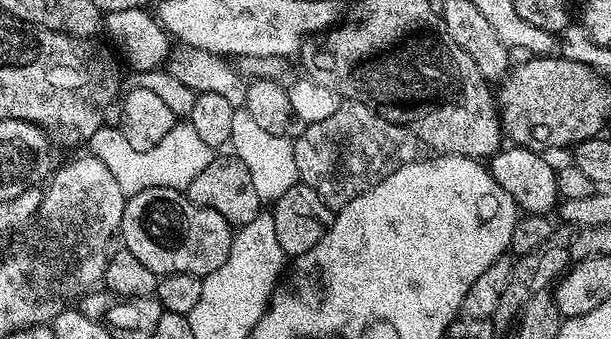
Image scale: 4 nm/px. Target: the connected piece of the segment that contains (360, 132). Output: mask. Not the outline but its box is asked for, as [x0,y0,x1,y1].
[294,100,421,212]

